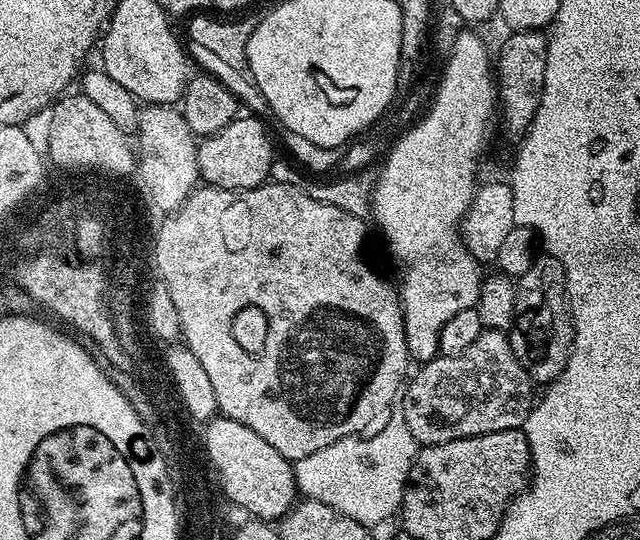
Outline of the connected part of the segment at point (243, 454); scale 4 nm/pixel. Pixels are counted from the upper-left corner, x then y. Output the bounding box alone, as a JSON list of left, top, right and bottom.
[203,416,299,523]

